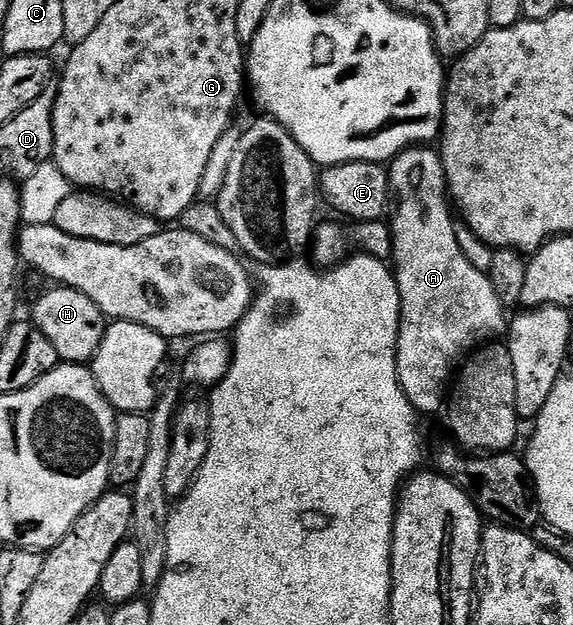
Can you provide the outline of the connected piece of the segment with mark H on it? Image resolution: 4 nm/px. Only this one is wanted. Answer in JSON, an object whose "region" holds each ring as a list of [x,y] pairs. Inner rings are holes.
{"region":[[[48,287],[36,301],[30,320],[42,331],[54,345],[54,351],[61,362],[69,365],[84,365],[91,362],[93,355],[104,338],[106,318],[104,312],[94,303],[94,299],[86,299],[82,291],[74,291],[67,287]]]}

